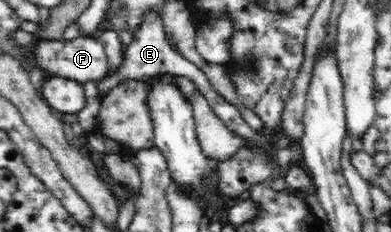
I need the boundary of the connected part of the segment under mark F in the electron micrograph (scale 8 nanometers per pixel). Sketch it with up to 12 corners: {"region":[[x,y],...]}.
{"region":[[98,37],[28,49],[46,73],[81,83],[114,73]]}

